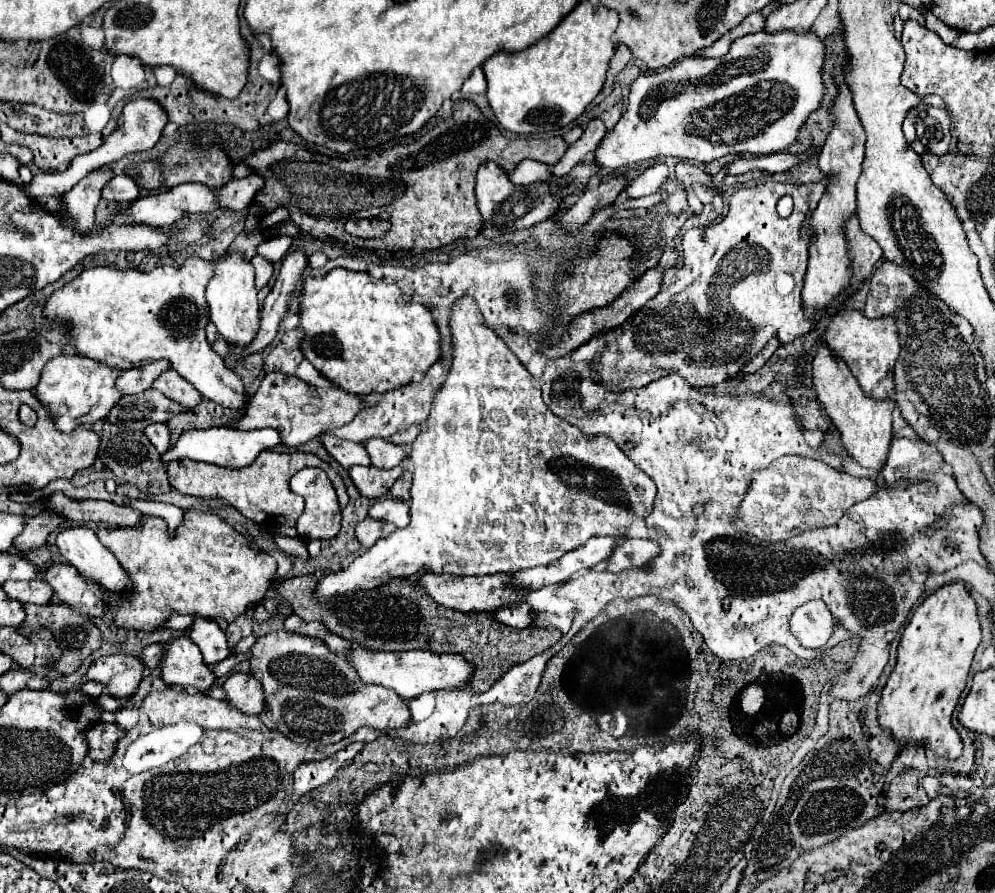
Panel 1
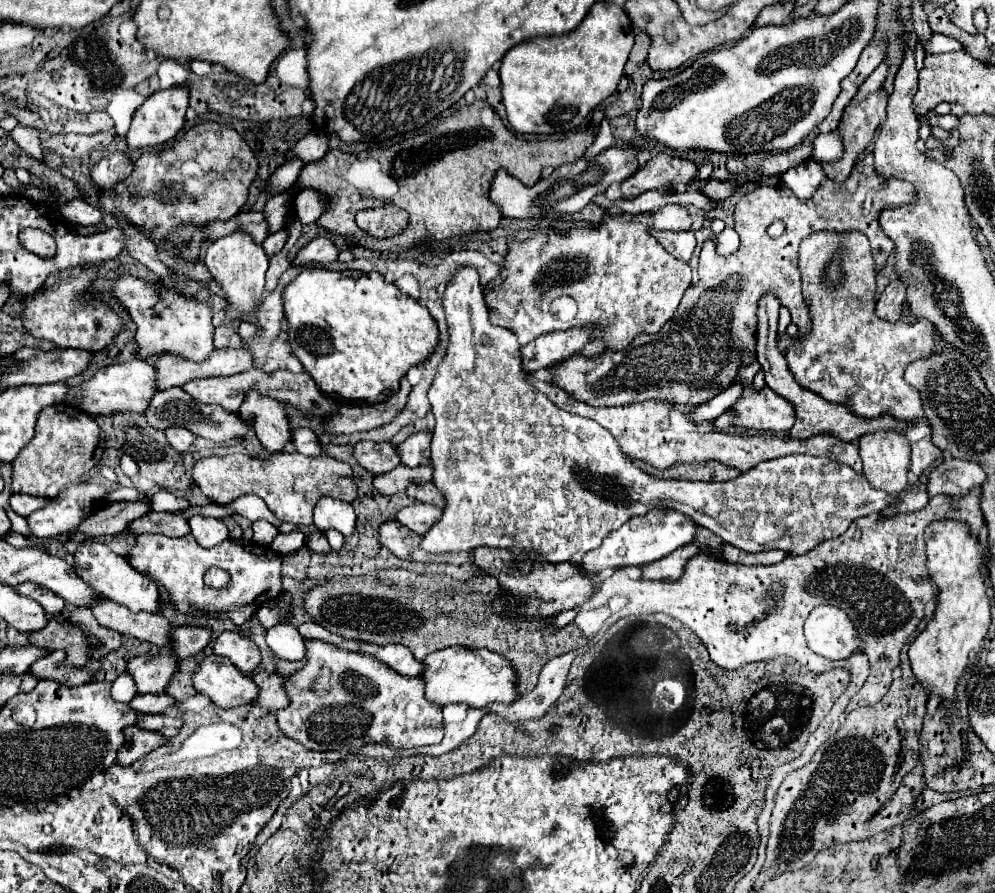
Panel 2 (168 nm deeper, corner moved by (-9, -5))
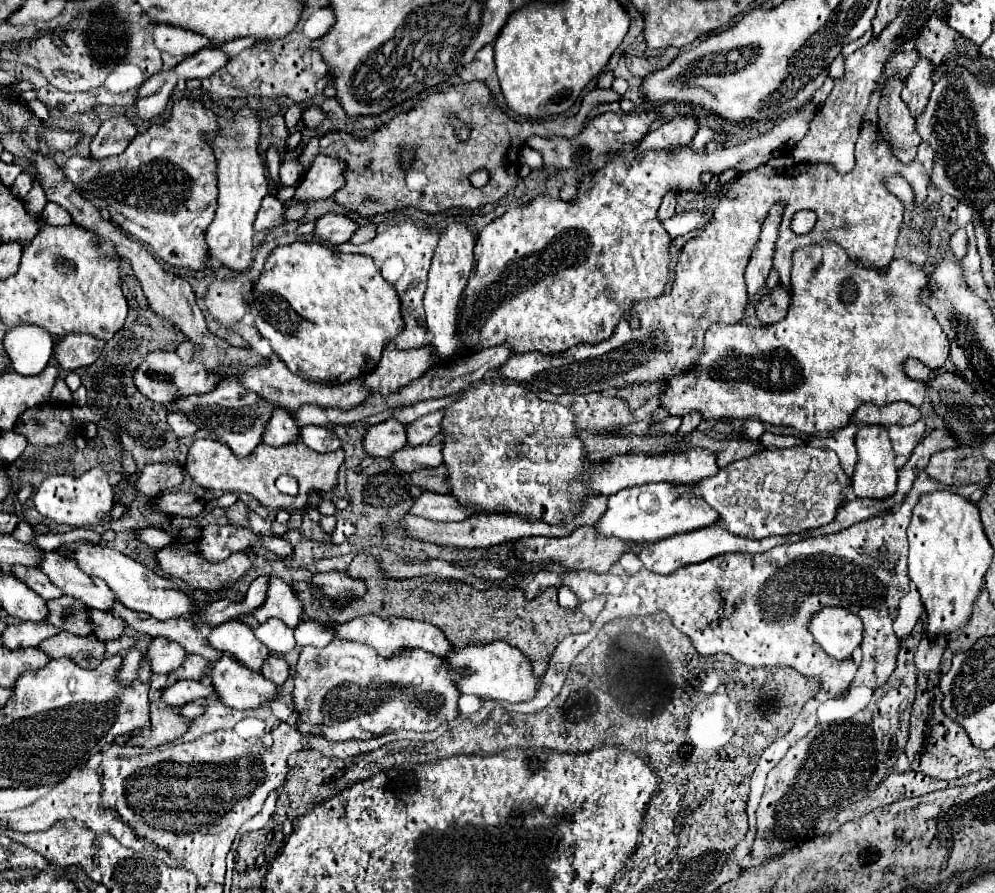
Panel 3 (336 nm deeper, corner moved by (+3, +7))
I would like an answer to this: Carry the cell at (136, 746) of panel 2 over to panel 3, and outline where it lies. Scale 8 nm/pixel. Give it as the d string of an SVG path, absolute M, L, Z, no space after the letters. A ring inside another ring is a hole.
M154 700L150 704L150 728L142 728L130 734L122 734L114 740L118 746L142 746L156 748L180 738L188 728L188 720L178 716L168 704Z

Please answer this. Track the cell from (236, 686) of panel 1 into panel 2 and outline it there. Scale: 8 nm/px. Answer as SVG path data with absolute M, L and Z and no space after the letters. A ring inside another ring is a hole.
M256 672L252 676L260 688L260 696L258 696L258 706L266 708L266 710L272 710L272 712L278 712L282 708L286 708L290 704L288 700L288 694L284 690L284 682L286 678L280 676L280 674L268 674L268 672Z

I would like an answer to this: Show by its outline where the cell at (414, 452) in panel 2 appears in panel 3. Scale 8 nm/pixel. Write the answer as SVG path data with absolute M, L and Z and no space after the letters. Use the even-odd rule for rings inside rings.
M436 410L436 412L430 412L430 414L410 422L406 426L406 442L408 442L408 446L428 444L432 438L436 438L438 432L440 432L442 416L444 416L444 412Z

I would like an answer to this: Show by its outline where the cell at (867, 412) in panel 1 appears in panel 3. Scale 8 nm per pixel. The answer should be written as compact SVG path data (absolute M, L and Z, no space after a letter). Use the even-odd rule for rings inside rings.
M860 426L856 432L856 450L858 450L858 462L852 474L852 488L858 498L888 498L892 492L896 492L896 480L898 470L894 464L894 450L892 442L888 438L888 430L884 426Z

